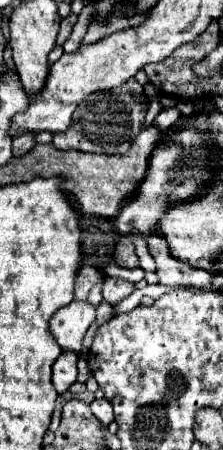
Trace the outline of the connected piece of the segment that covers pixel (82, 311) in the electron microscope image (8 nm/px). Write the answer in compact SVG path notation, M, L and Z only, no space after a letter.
M74 300L52 316L50 330L62 350L80 352L82 338L90 328L90 324L94 322L94 318L96 318L96 308L90 302Z

